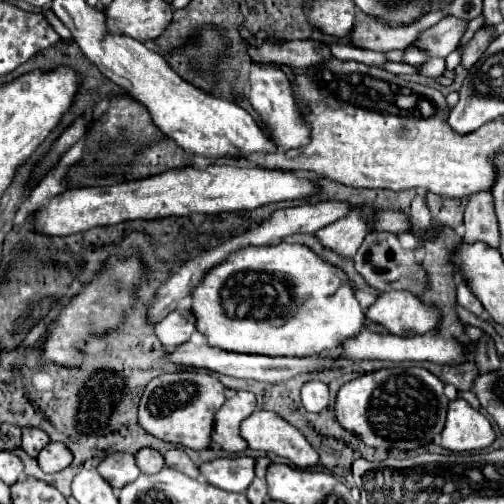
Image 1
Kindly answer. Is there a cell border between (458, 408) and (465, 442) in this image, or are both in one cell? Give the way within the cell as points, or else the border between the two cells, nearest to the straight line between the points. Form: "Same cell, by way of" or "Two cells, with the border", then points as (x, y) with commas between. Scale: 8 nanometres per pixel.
Same cell, by way of (465, 426)

